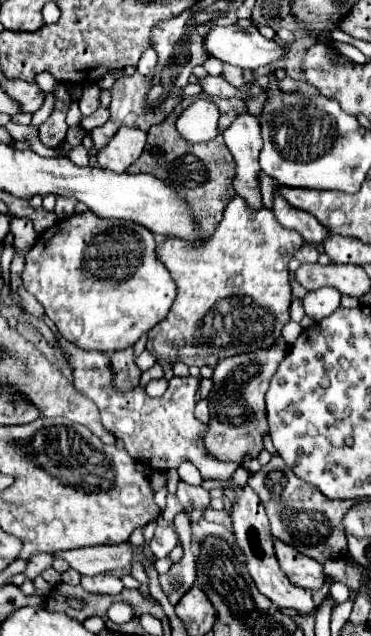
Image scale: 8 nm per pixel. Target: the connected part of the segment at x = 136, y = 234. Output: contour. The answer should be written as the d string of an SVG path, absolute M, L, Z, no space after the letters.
M74 213L46 229L26 255L24 289L34 295L60 335L86 351L116 353L160 323L176 297L170 273L154 257L154 235L132 221Z

